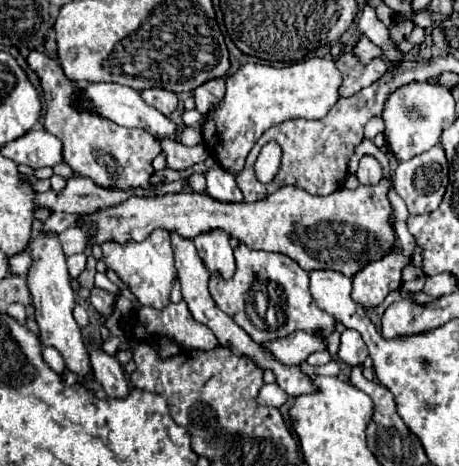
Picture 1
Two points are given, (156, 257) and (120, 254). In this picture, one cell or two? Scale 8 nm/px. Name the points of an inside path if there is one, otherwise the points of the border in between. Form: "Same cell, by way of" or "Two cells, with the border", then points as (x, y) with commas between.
Same cell, by way of (146, 248), (121, 255)

